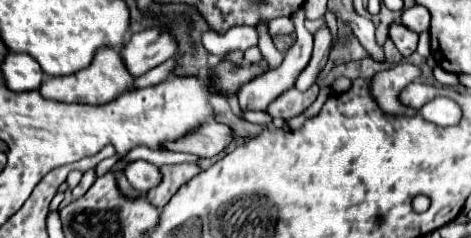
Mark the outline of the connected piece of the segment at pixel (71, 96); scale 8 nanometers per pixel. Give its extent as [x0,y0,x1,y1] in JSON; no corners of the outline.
[39,49,135,105]

